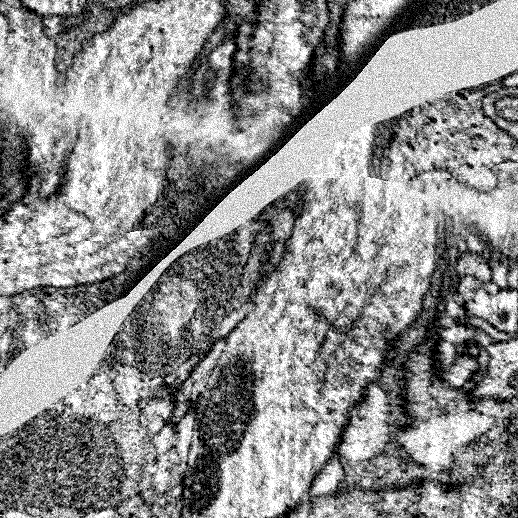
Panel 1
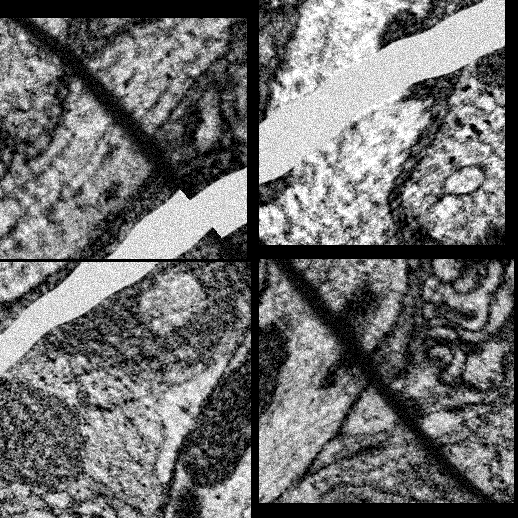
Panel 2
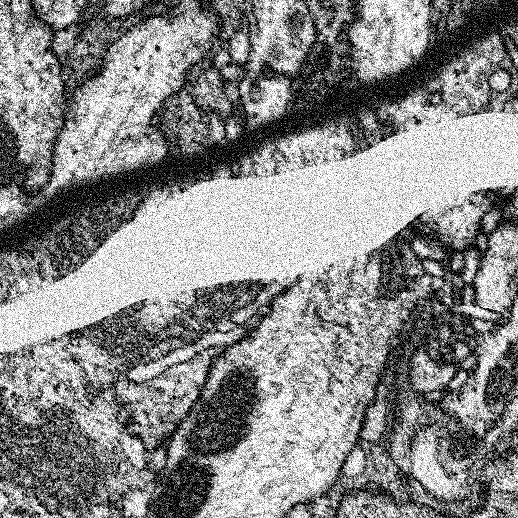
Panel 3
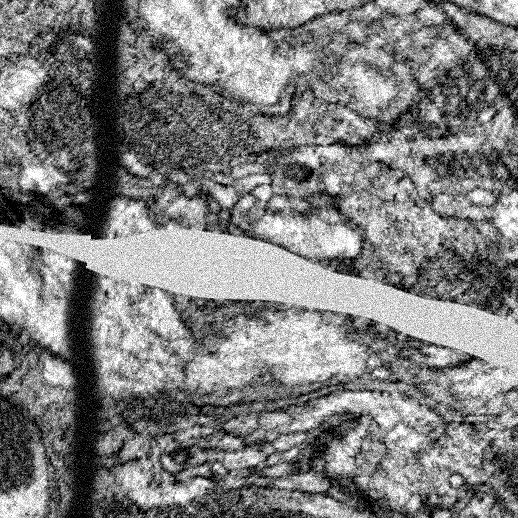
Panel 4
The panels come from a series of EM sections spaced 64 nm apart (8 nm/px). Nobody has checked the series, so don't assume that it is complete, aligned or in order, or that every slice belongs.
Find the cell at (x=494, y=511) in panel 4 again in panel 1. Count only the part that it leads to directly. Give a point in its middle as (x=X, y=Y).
(x=511, y=108)

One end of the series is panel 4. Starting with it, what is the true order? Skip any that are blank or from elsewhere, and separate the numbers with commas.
4, 3, 1, 2

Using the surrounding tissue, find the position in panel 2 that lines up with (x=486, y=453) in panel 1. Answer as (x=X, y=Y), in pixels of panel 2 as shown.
(x=456, y=454)

